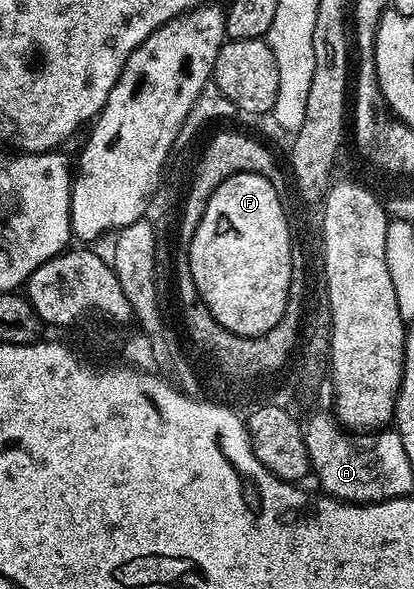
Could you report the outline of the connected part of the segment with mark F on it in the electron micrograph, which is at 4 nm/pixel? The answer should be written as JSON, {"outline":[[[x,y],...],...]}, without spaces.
{"outline":[[[236,173],[228,177],[212,193],[207,209],[196,227],[190,243],[192,281],[206,308],[234,335],[256,337],[268,333],[284,317],[289,299],[290,274],[292,273],[292,242],[288,213],[282,208],[282,199],[274,188],[274,179],[256,173]]]}

